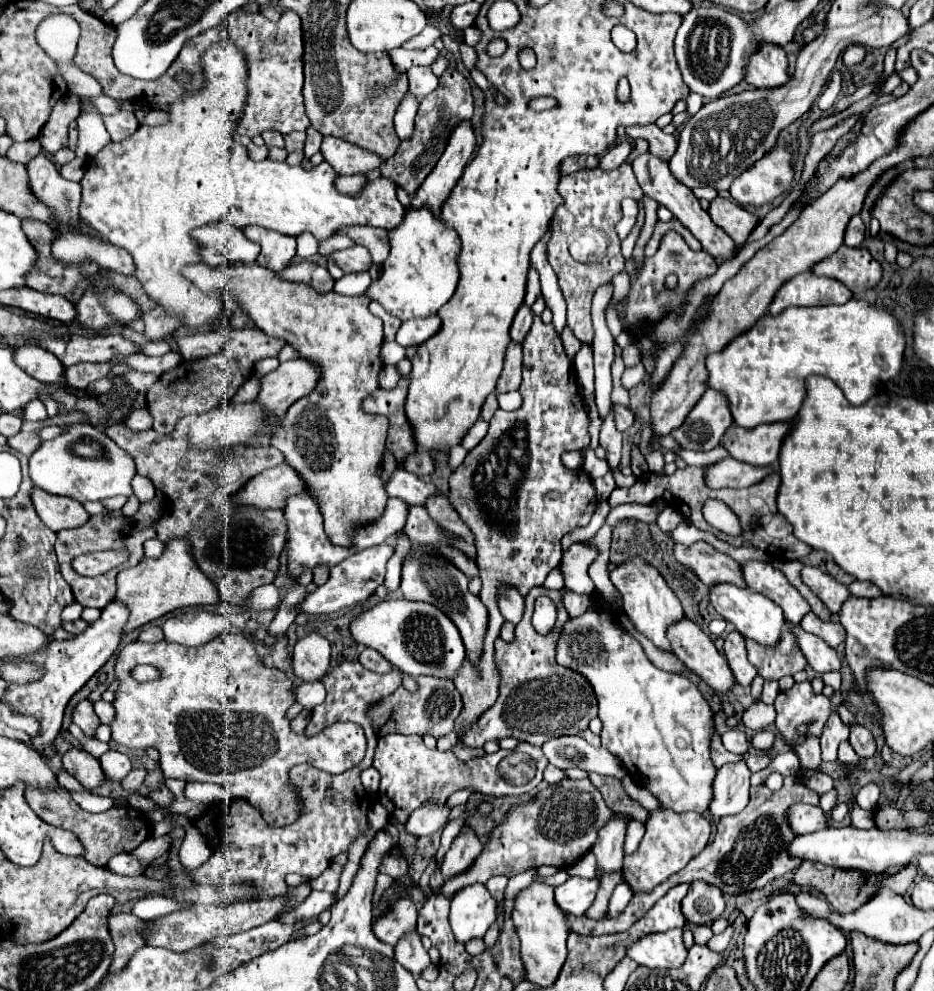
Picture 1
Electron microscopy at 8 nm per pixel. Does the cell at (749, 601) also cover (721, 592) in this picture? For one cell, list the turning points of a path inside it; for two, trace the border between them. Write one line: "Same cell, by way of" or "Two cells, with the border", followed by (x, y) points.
Same cell, by way of (732, 593)

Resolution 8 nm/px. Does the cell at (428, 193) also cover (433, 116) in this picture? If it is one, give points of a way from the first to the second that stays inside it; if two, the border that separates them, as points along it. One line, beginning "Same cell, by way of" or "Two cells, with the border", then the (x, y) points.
Two cells, with the border (411, 196), (416, 194), (424, 179), (428, 177), (438, 164), (454, 127), (460, 121), (470, 118)

